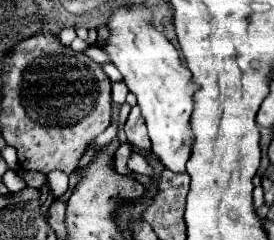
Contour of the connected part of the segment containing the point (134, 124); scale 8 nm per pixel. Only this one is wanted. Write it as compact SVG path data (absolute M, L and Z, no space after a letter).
M138 105L132 107L128 121L124 125L124 133L126 133L128 143L136 151L150 151L150 137L148 137L148 131L146 131L146 125L144 125L144 119L142 119Z

